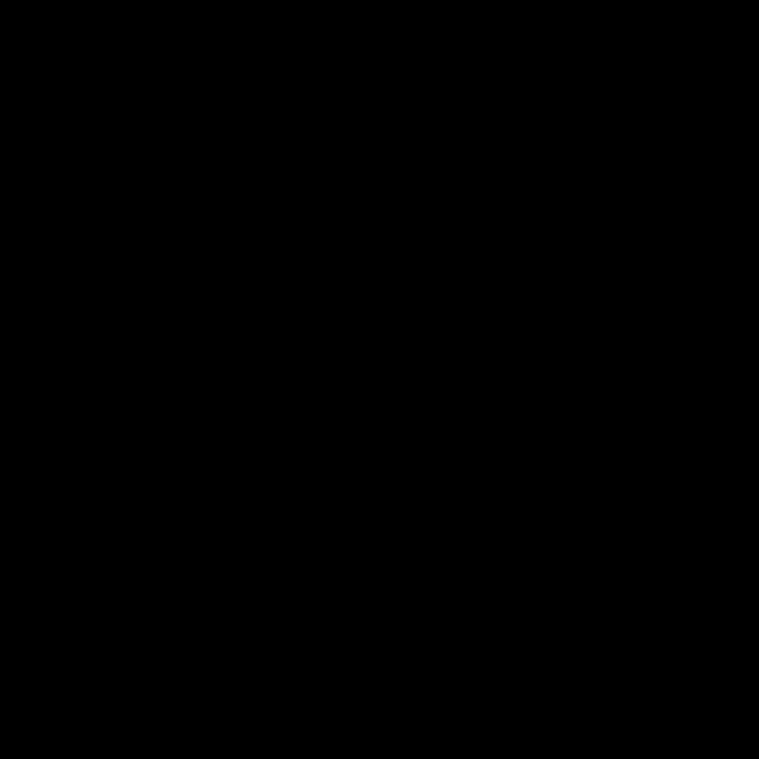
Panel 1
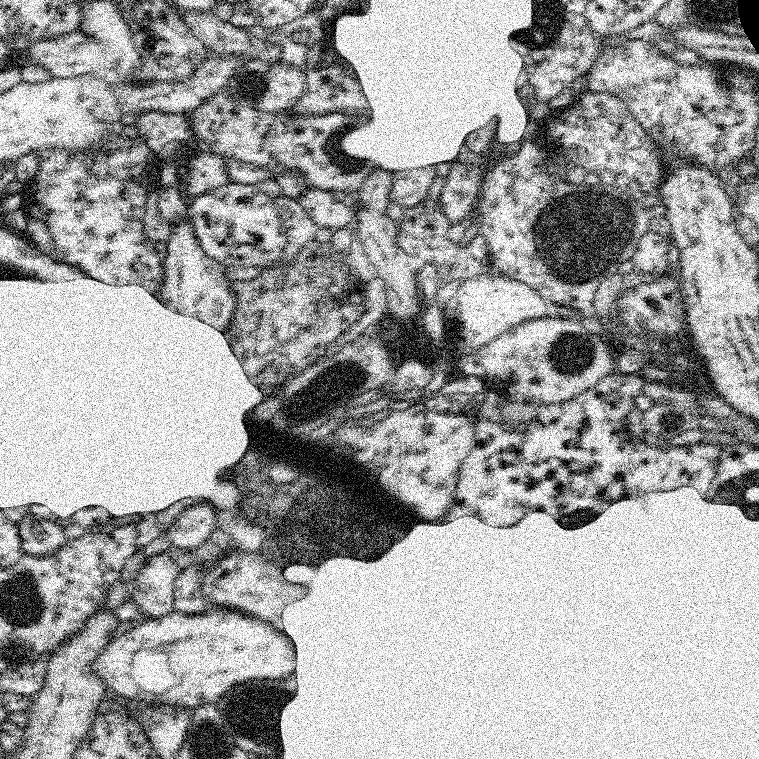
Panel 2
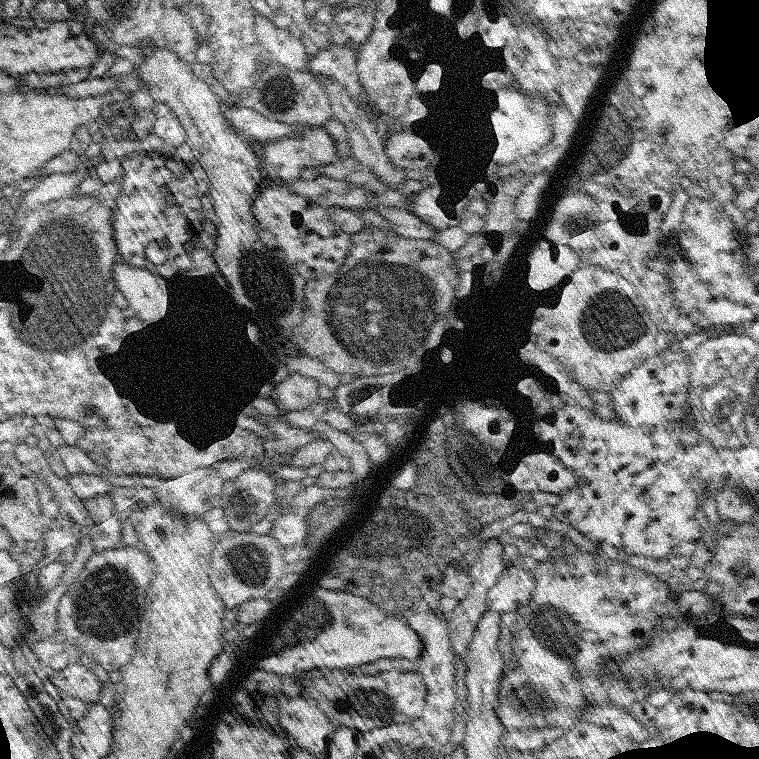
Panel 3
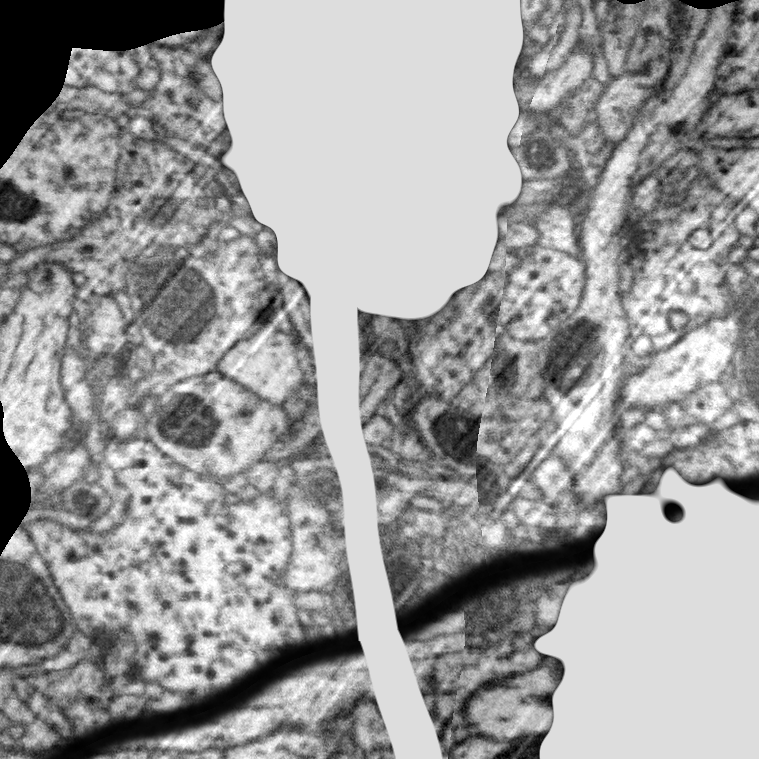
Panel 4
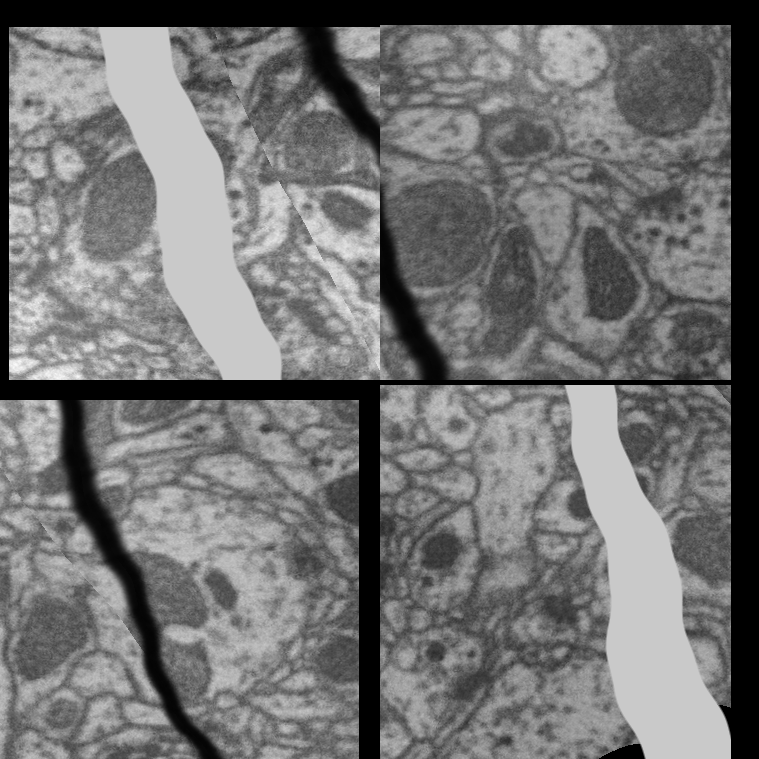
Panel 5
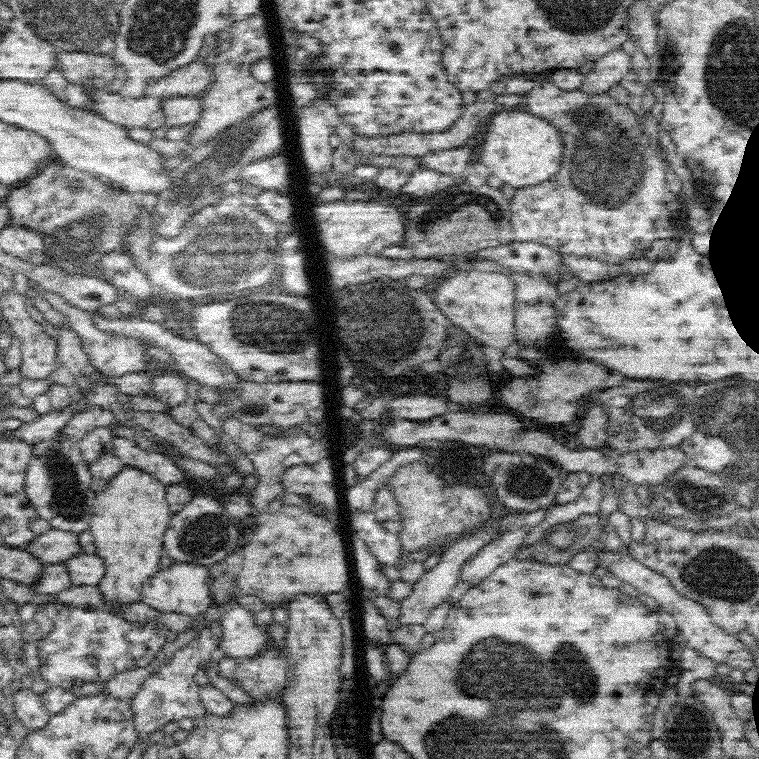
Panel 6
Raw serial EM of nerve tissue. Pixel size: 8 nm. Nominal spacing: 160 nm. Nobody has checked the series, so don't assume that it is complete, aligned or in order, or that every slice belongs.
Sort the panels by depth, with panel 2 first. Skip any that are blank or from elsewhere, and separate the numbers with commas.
2, 4, 3, 5, 6

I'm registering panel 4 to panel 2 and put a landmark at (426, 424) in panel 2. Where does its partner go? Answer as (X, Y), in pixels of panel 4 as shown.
(330, 474)

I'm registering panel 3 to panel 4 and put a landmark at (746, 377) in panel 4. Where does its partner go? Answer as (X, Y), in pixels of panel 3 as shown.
(96, 305)

